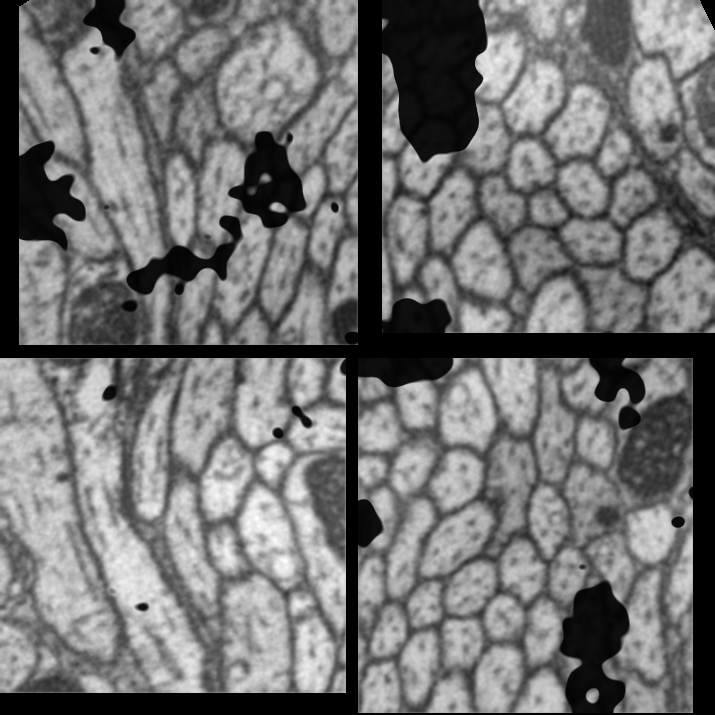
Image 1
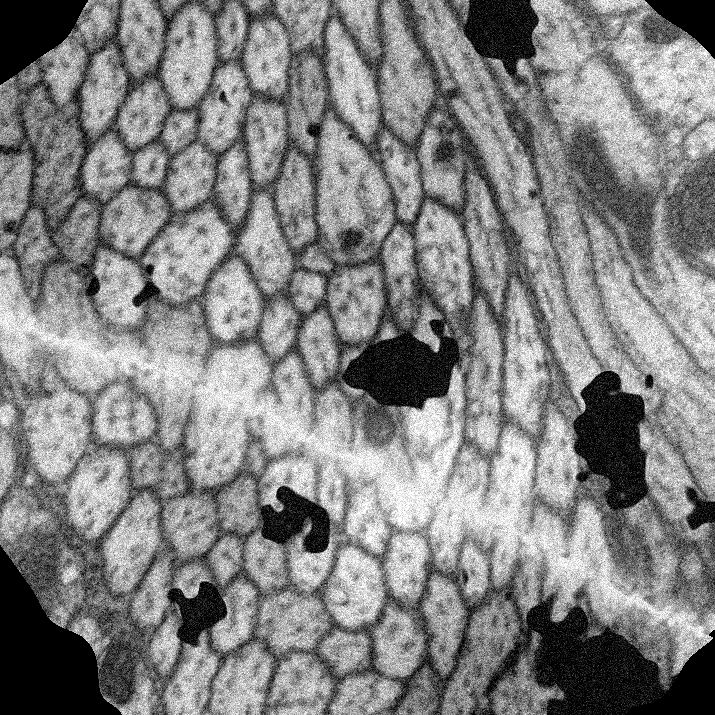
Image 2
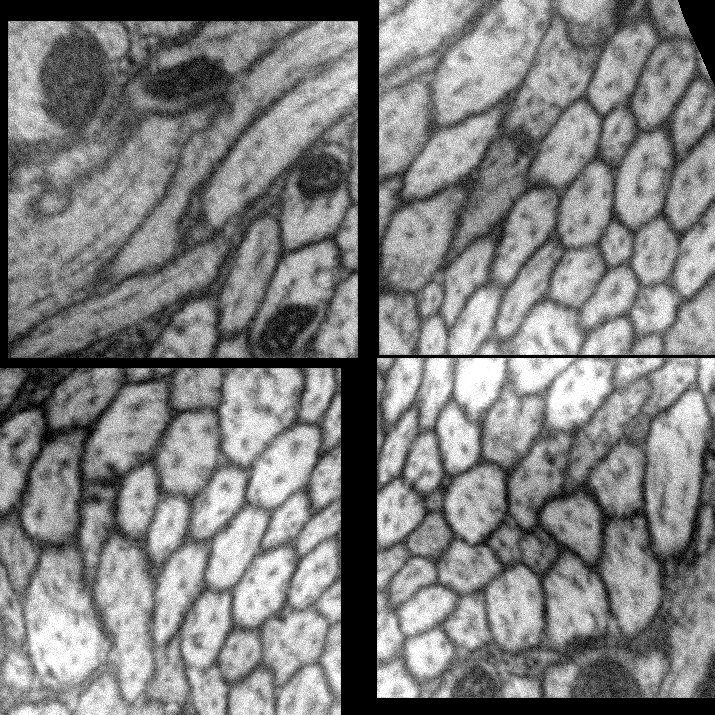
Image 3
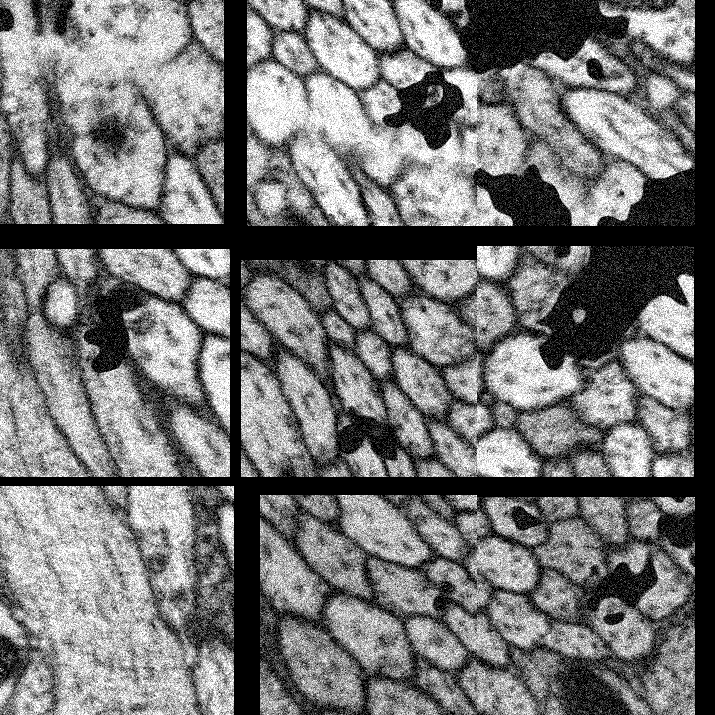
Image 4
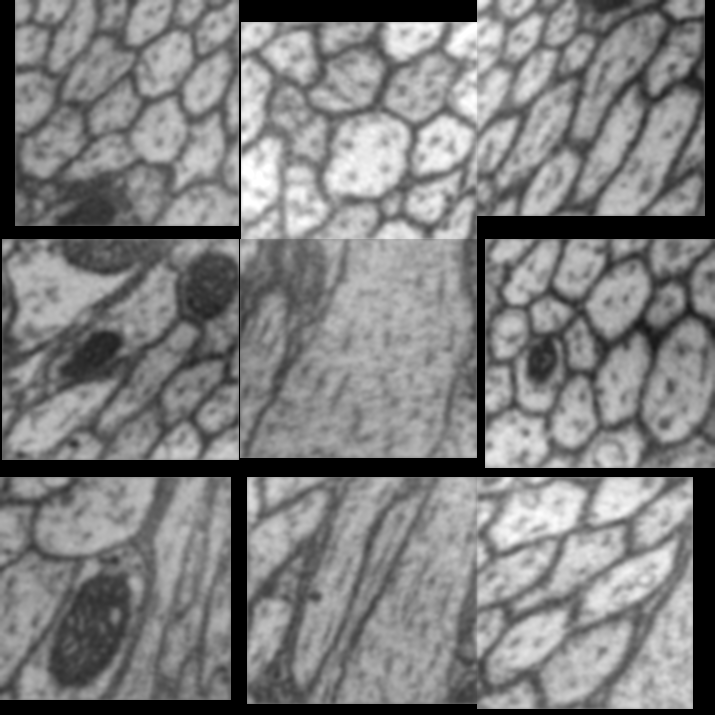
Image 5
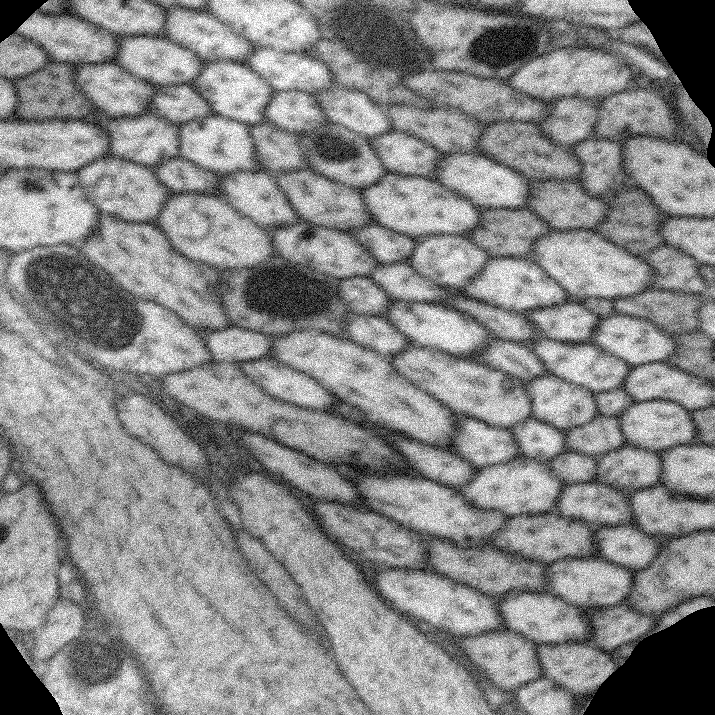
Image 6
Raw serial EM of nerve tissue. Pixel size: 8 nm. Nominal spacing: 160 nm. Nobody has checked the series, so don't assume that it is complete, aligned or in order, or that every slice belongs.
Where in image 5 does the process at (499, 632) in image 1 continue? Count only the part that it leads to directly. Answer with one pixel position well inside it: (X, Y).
(537, 376)

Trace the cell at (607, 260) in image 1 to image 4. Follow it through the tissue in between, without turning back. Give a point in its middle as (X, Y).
(608, 399)

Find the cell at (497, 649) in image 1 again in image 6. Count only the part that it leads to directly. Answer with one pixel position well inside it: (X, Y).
(295, 112)

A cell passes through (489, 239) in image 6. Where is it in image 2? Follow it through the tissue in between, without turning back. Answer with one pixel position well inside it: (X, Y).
(177, 334)

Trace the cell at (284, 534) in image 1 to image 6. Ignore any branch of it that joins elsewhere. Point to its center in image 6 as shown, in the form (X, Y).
(282, 382)

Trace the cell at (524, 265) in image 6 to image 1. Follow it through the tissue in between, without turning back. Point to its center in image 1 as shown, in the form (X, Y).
(469, 416)

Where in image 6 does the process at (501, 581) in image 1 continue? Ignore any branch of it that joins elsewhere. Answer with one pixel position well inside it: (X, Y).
(404, 154)

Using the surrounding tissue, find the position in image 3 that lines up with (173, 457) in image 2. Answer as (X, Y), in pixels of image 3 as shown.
(516, 511)

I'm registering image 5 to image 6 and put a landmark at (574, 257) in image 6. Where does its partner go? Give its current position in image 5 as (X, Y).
(362, 156)

